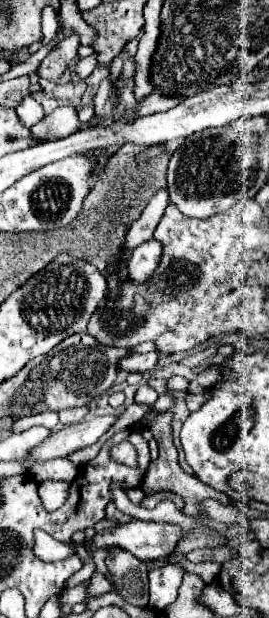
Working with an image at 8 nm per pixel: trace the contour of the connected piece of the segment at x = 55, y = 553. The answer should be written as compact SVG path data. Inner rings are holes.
M37 529L35 531L35 543L33 543L33 555L45 563L51 561L61 561L69 555L75 553L75 545L73 543L61 543L57 539L53 539L49 533Z

